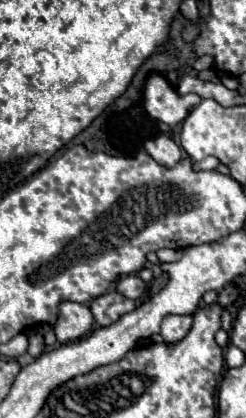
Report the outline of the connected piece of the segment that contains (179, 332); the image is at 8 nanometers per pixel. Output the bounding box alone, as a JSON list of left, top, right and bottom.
[162,315,192,341]

